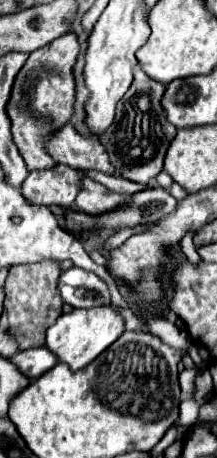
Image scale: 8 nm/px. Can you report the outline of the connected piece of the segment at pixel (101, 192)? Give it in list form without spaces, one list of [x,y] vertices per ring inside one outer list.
[[[85,179],[83,181],[83,189],[81,193],[77,195],[75,199],[75,205],[83,211],[83,213],[89,213],[89,215],[103,215],[103,213],[109,213],[117,207],[123,207],[123,205],[129,205],[129,197],[123,195],[123,193],[115,193],[106,189],[103,185],[91,181],[91,179]]]

